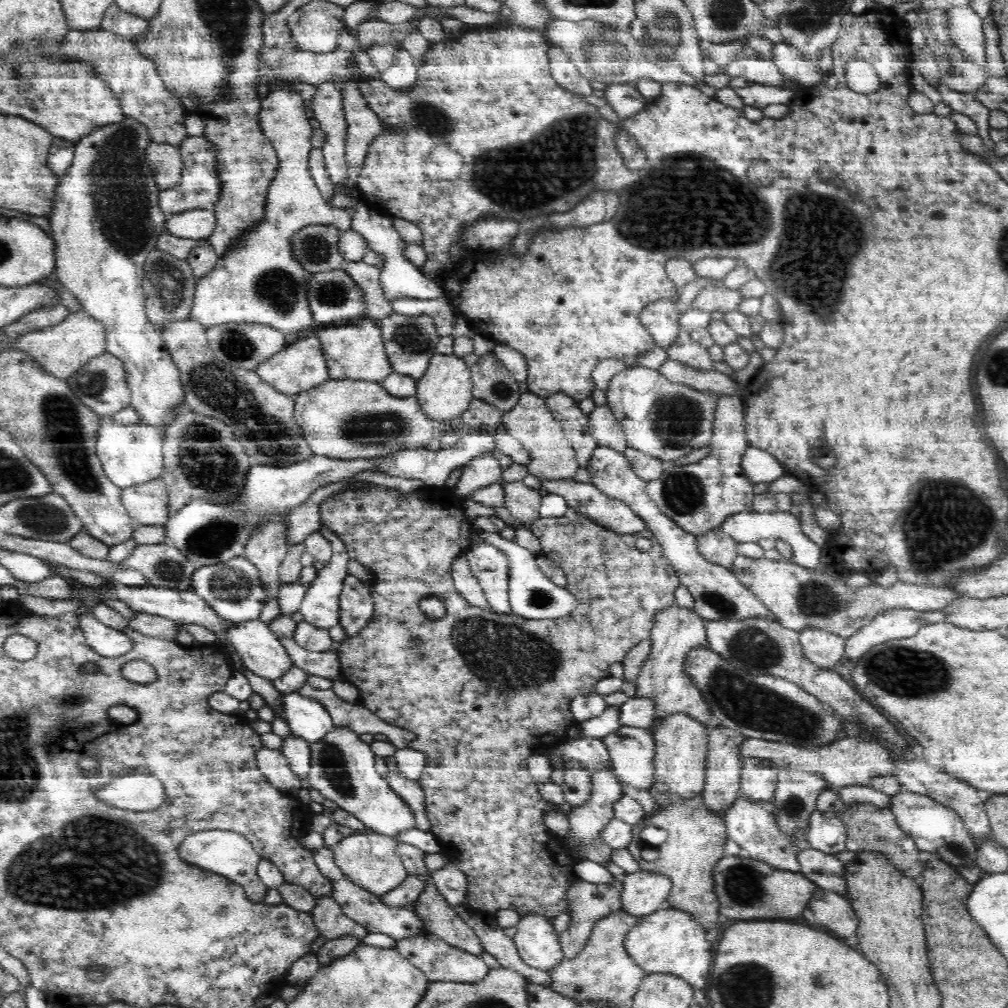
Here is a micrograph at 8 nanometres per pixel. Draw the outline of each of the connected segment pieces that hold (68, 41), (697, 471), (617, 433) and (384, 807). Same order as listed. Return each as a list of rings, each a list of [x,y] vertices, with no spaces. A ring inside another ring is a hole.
[[[98,28],[92,31],[74,31],[66,34],[64,44],[66,62],[89,66],[95,78],[102,79],[118,99],[125,116],[138,120],[154,142],[182,146],[188,138],[184,127],[184,115],[189,111],[178,91],[168,88],[157,71],[156,61],[142,56],[138,47],[130,40],[112,31]]]
[[[739,394],[722,395],[716,402],[712,422],[711,452],[692,464],[676,465],[674,461],[663,462],[663,474],[646,484],[646,492],[654,504],[680,528],[695,535],[702,535],[720,527],[728,516],[736,512],[755,510],[754,483],[746,477],[742,460],[750,444],[745,433],[744,403]]]
[[[597,405],[589,414],[591,435],[600,446],[608,446],[624,453],[628,447],[621,422],[616,420],[608,405]]]
[[[334,727],[318,743],[311,746],[311,769],[307,774],[310,786],[324,798],[336,802],[340,809],[358,818],[374,833],[392,837],[416,827],[414,811],[394,794],[385,777],[375,769],[376,758],[371,746],[362,743],[359,735],[348,727]]]

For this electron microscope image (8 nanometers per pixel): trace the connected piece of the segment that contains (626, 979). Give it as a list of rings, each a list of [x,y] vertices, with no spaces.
[[[622,909],[598,919],[586,946],[579,955],[565,959],[548,969],[551,976],[550,990],[575,1004],[582,1002],[593,1004],[595,1000],[603,1000],[616,1005],[632,999],[635,992],[638,992],[638,986],[645,974],[639,970],[638,964],[632,963],[626,950],[623,950],[623,937],[632,925],[638,924],[640,919],[642,918],[633,918]]]

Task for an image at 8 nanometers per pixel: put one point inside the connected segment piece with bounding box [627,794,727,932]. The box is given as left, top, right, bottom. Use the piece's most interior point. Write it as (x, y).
(696, 836)

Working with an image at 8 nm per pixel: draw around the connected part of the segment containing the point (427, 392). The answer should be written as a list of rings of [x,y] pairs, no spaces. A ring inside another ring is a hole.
[[[437,353],[431,357],[430,364],[422,378],[417,380],[415,398],[418,399],[418,404],[422,407],[426,418],[438,423],[448,423],[459,421],[466,412],[471,400],[474,399],[472,388],[471,372],[466,362],[455,355],[446,356]]]

